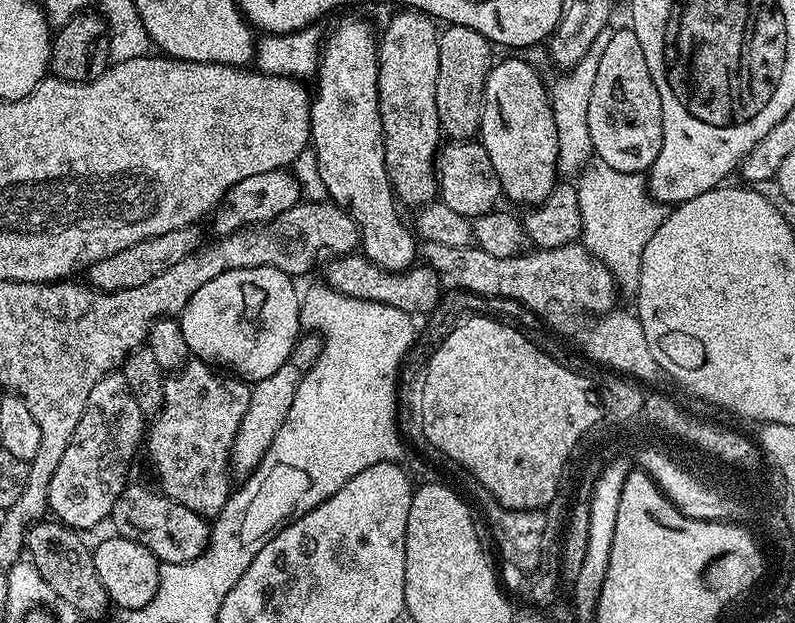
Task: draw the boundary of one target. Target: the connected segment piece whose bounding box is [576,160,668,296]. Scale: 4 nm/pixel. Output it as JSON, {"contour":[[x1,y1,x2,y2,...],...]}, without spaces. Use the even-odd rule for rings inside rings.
{"contour":[[598,160,589,163,579,173,578,180,576,189,579,194,579,210,582,214,583,226,581,243,611,270,623,295,624,293,628,296,635,295,640,285,642,254,645,253,650,238,654,236,667,216,667,209,659,200,653,199,647,190,647,179,638,172,616,170]]}

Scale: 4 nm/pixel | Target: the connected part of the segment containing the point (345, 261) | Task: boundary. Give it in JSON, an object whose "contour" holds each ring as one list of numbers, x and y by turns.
{"contour":[[351,254,329,259,322,269,325,276,323,279,329,288,336,288,350,298,382,302,413,317,424,318,434,310,434,306,438,306,442,295,442,287,440,288,442,276,429,266,420,267,406,268,403,272,385,272,383,268,367,260,363,254]]}

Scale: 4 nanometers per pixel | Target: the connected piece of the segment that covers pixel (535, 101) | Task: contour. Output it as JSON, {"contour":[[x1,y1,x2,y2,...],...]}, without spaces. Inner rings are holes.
{"contour":[[504,60,493,63,484,83,484,109,478,133,490,162,494,162,494,174,498,174,500,191,516,204,535,206,541,204,558,183,559,144,554,124,549,89,540,76,524,60]]}

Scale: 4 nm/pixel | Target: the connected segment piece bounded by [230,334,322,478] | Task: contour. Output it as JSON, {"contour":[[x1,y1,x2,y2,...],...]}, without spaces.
{"contour":[[301,335,290,360,280,366,269,378,257,380,251,385,250,403,246,408,245,417,242,418,238,434,235,435,234,446,231,447,230,468,237,477,249,477,260,465,266,450,290,412,304,371,311,368,312,363,319,358,321,347,322,340,319,335]]}

